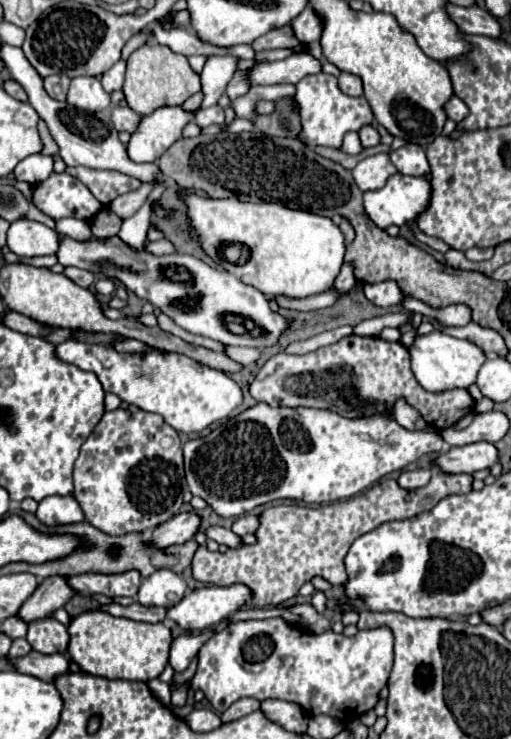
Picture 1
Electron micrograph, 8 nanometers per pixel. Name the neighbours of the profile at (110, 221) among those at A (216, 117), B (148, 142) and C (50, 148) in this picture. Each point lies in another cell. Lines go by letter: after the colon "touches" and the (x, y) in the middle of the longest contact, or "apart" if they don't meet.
A: apart
B: apart
C: apart

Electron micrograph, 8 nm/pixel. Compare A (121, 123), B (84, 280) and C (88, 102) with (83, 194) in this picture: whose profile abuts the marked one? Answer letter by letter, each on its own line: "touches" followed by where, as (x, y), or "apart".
A: apart
B: apart
C: apart

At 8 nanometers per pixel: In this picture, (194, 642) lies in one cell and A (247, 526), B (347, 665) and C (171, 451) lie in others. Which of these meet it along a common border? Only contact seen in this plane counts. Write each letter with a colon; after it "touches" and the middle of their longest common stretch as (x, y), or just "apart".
A: apart
B: touches (205, 642)
C: apart

